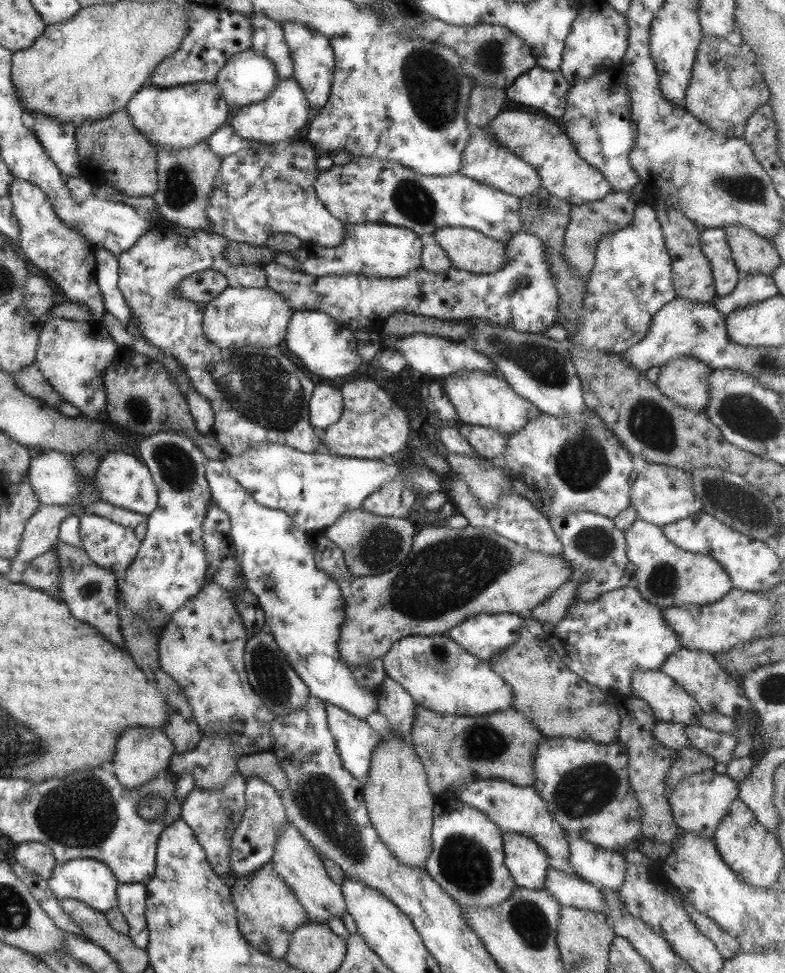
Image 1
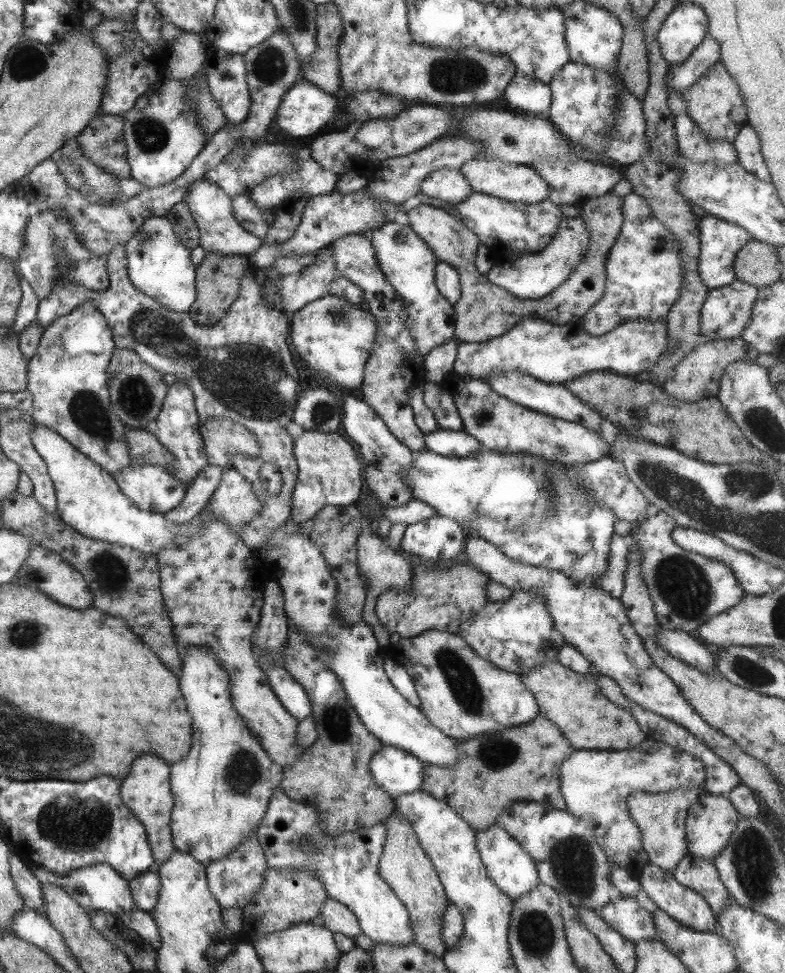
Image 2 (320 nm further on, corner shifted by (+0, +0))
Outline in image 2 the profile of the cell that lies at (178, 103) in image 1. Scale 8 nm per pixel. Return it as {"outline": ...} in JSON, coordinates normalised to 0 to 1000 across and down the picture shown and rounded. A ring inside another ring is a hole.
{"outline":[[[203,81],[154,119],[166,183],[178,191],[197,193],[228,183],[264,146],[254,133],[248,116],[241,110],[238,85],[237,81]]]}

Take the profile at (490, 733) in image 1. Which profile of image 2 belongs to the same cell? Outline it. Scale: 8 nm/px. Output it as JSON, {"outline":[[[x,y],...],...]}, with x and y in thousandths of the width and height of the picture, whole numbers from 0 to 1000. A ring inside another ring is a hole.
{"outline":[[[685,735],[666,745],[580,763],[583,771],[581,784],[576,787],[540,784],[540,801],[535,812],[569,825],[603,854],[631,848],[632,842],[652,824],[685,824],[707,832],[721,832],[713,815],[712,792],[715,784],[725,775],[730,775],[731,769],[699,740]]]}

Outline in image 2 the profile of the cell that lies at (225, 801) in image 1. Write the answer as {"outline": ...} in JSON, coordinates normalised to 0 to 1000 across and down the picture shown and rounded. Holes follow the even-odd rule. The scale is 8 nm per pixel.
{"outline":[[[318,855],[318,858],[299,875],[292,877],[289,882],[280,882],[260,892],[264,901],[262,910],[282,934],[308,934],[316,927],[322,925],[324,919],[335,909],[336,896],[340,893],[341,890],[335,880],[335,874],[332,874],[324,855]]]}

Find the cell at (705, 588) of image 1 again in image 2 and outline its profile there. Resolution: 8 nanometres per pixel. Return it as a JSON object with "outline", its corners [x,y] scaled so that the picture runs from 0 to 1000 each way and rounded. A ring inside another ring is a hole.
{"outline":[[[832,525],[810,542],[808,551],[800,558],[809,558],[810,564],[815,565],[815,588],[817,595],[822,598],[822,604],[827,608],[829,619],[832,619],[832,629],[841,645],[850,647],[868,647],[882,651],[901,639],[901,637],[913,631],[931,626],[949,613],[944,602],[938,598],[936,592],[931,590],[931,585],[918,577],[893,571],[870,565],[865,560],[856,556],[855,546],[861,542],[861,536],[856,530],[842,525]]]}

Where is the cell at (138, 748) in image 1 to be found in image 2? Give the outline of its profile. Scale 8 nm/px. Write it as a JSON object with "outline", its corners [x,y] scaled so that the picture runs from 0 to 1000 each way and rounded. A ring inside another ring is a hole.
{"outline":[[[180,777],[167,785],[167,793],[153,804],[153,819],[167,837],[183,849],[187,867],[195,877],[196,891],[210,886],[220,876],[220,864],[217,856],[217,835],[220,830],[220,819],[217,813],[215,785],[200,777]]]}

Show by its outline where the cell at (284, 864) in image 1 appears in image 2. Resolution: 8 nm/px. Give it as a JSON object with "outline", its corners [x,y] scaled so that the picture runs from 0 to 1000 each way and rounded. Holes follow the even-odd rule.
{"outline":[[[415,923],[408,932],[404,948],[423,959],[437,960],[451,968],[454,963],[461,960],[454,941],[441,931],[422,923]]]}

